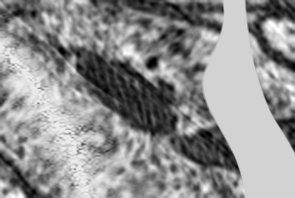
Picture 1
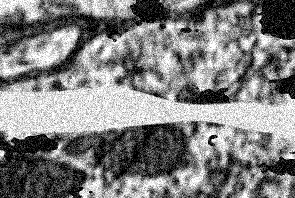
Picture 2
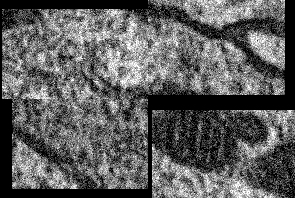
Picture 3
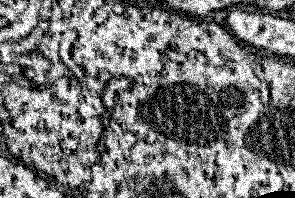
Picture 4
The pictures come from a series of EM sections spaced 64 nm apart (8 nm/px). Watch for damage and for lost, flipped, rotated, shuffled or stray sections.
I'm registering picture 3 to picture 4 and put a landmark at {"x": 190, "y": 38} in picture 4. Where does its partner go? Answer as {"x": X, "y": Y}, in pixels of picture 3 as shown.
{"x": 203, "y": 51}

